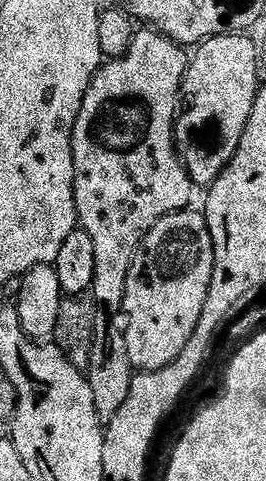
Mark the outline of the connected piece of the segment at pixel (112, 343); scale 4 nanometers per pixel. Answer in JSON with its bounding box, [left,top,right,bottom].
[72,27,194,423]

